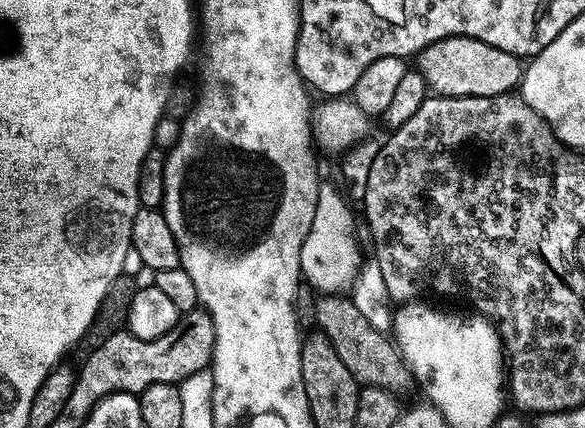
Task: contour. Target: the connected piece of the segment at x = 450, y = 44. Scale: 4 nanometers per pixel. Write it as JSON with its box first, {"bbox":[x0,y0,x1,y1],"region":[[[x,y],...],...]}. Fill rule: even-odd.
{"bbox":[416,35,524,97],"region":[[[452,35],[429,43],[416,55],[416,69],[435,96],[492,97],[513,92],[522,82],[524,63],[519,56],[504,53],[488,41]]]}

